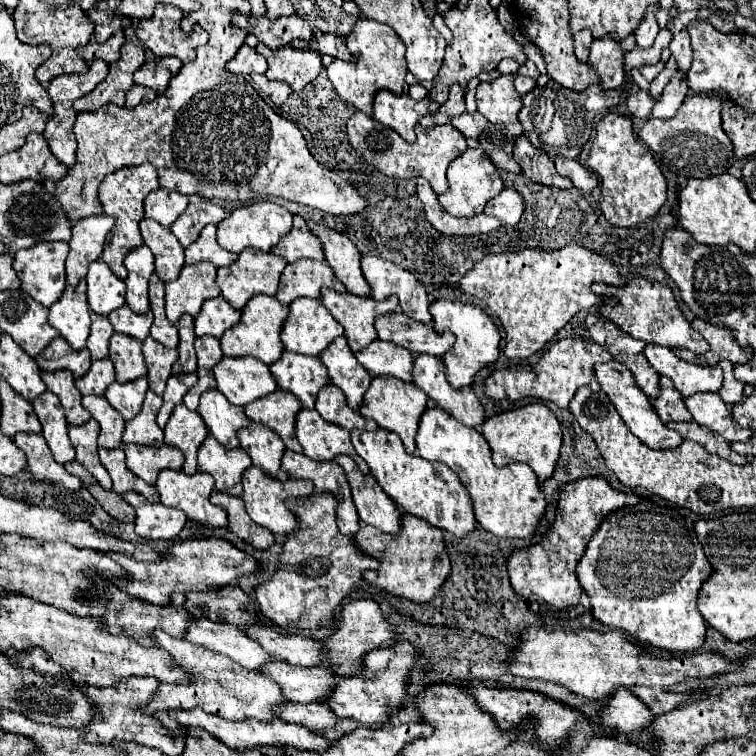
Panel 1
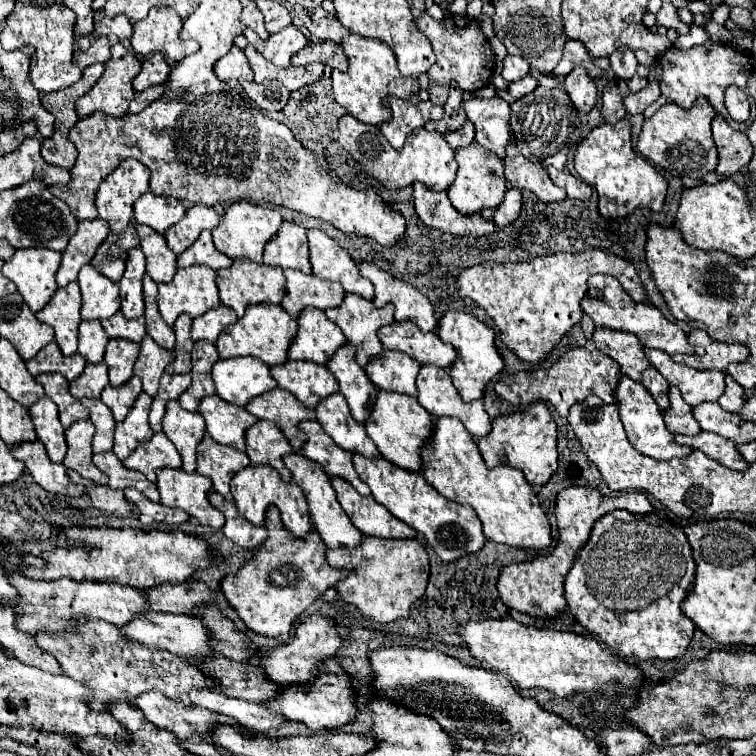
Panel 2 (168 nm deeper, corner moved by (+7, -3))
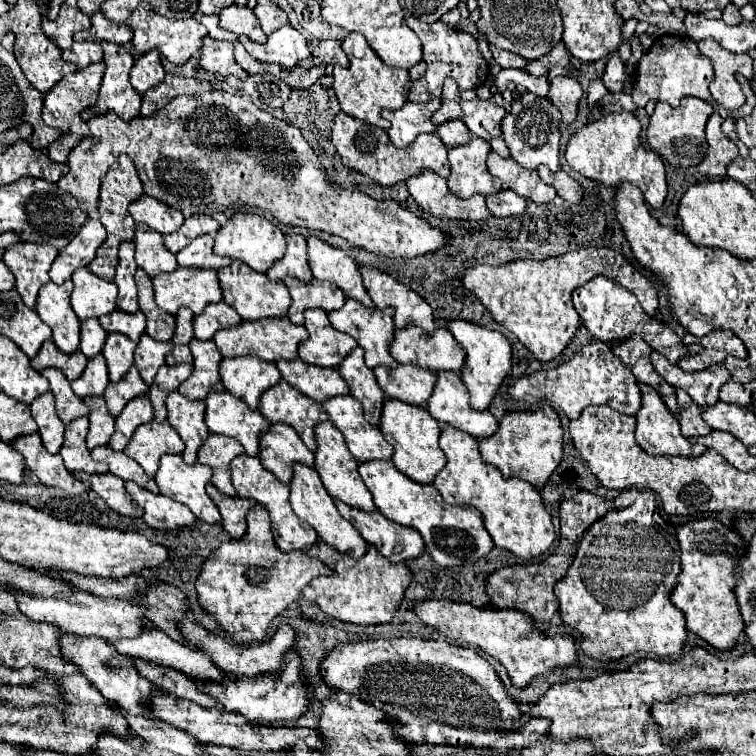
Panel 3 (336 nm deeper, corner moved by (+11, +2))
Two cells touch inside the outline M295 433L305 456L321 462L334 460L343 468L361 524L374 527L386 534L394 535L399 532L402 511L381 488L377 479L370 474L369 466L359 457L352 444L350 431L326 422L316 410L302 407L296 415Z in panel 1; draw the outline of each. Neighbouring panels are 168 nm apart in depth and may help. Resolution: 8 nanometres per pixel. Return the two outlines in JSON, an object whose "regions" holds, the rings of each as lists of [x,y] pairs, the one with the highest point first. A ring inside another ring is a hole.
{"regions":[[[[302,407],[296,415],[295,433],[302,453],[312,460],[328,462],[337,455],[353,458],[357,467],[370,473],[369,466],[359,457],[350,438],[350,431],[323,420],[314,409]]],[[[337,455],[334,462],[346,474],[361,524],[386,534],[399,532],[402,511],[381,488],[377,479],[361,471],[353,458],[346,455]]]]}

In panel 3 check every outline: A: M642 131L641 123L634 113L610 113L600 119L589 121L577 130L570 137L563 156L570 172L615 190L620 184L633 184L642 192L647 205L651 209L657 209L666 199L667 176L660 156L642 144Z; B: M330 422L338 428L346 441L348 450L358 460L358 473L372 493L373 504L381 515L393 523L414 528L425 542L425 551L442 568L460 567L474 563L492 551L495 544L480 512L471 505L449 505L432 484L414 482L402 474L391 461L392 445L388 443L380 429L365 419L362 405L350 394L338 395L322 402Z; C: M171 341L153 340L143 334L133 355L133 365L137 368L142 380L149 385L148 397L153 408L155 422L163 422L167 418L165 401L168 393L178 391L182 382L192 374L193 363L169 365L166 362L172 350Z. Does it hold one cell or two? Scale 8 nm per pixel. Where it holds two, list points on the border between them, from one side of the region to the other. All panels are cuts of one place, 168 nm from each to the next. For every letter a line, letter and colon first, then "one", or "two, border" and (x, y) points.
A: one
B: two, border (390, 460), (374, 459), (359, 463)
C: two, border (166, 362), (155, 374), (150, 385)

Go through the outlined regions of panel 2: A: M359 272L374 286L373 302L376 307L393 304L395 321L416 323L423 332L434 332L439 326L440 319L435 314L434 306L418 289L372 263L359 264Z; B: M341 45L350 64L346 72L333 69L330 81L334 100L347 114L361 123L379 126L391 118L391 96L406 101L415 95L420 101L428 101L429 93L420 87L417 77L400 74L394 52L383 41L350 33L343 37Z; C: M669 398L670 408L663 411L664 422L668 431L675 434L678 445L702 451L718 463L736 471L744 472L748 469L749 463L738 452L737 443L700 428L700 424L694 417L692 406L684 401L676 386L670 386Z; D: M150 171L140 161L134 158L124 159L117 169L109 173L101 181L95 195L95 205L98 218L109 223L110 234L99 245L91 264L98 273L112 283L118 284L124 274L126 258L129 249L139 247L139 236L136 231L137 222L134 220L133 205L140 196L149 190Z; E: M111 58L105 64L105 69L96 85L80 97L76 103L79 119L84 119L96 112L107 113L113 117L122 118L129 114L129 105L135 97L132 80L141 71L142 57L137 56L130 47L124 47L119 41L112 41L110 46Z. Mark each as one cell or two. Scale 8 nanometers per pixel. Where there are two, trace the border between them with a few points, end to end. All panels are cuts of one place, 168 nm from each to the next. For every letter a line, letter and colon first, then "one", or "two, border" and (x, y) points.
A: one
B: one
C: two, border (702, 430), (692, 436), (675, 434)
D: one
E: one

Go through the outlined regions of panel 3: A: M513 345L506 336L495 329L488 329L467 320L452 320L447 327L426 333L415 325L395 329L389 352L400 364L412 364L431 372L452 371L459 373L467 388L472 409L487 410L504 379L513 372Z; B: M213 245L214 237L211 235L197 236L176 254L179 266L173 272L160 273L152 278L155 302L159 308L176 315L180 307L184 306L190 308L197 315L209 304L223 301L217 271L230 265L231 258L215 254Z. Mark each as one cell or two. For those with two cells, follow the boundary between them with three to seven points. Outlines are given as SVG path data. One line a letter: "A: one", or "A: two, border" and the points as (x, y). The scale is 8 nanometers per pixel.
A: two, border (447, 327), (453, 339), (464, 350), (463, 363), (459, 373)
B: two, border (179, 266), (212, 267), (217, 270)

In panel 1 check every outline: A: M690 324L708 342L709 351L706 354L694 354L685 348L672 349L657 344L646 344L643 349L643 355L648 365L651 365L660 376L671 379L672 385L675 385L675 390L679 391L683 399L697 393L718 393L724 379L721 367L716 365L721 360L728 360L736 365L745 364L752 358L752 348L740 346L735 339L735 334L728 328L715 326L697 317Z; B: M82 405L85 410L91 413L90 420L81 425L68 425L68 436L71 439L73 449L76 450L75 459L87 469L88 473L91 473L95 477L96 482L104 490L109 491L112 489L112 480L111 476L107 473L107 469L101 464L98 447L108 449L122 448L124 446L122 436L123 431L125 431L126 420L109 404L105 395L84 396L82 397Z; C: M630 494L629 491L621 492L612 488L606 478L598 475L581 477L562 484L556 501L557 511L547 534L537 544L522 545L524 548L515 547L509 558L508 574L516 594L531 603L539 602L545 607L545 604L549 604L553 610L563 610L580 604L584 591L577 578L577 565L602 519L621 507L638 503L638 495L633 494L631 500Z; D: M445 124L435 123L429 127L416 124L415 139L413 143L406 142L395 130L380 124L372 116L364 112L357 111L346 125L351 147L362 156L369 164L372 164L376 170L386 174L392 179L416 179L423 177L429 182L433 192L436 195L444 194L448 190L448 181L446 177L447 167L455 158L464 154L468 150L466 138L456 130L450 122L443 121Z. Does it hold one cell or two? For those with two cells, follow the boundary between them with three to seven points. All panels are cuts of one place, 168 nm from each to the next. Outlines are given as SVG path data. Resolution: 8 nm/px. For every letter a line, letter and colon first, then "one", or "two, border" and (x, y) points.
A: two, border (674, 349), (673, 351), (679, 357), (689, 362), (715, 365)
B: two, border (91, 417), (99, 424), (97, 434), (98, 446)
C: one
D: one

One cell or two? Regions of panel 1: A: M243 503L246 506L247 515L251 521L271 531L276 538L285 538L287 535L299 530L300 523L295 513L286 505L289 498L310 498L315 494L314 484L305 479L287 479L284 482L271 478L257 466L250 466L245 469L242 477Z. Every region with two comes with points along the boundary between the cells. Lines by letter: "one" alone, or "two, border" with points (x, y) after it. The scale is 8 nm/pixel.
A: one

